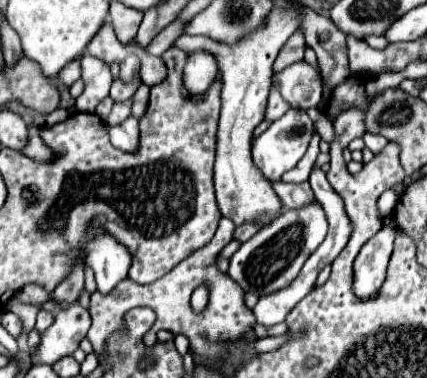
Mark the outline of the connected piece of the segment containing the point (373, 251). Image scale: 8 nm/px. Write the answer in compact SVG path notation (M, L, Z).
M383 227L361 248L353 263L352 287L357 297L373 297L383 285L395 233L391 227Z

